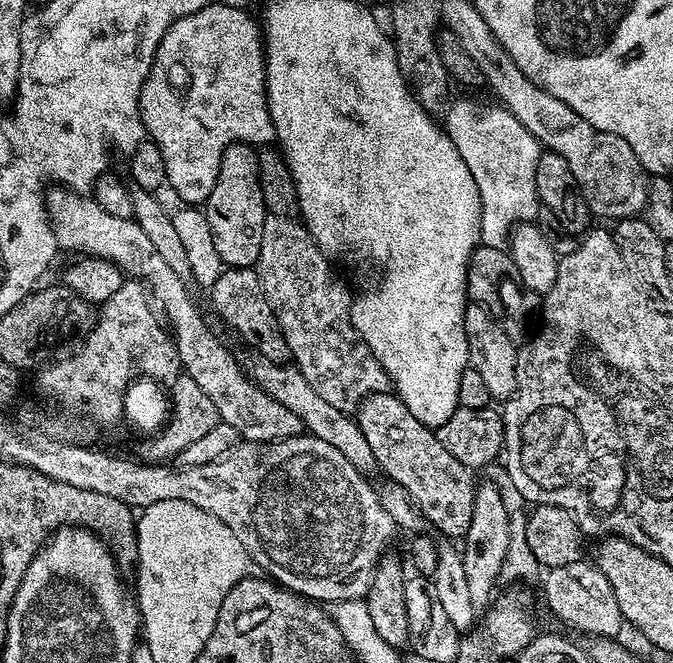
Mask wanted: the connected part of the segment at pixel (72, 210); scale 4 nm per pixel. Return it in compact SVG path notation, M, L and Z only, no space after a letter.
M63 186L53 187L47 193L46 207L48 219L52 221L52 237L56 240L57 249L64 251L65 248L68 252L76 252L72 254L106 258L110 262L114 262L114 266L122 269L125 277L142 278L155 307L162 313L163 319L172 333L172 340L176 343L181 369L187 376L194 378L194 382L198 382L198 387L206 393L206 398L210 398L210 402L214 402L223 423L234 426L234 430L238 430L238 434L248 442L285 440L291 436L299 436L305 431L304 423L298 418L298 414L294 414L294 410L286 410L286 406L282 406L282 402L274 402L274 398L261 392L260 387L252 383L246 375L242 364L239 364L232 357L231 350L208 329L203 314L196 309L191 296L188 294L186 282L178 278L178 274L174 274L174 270L170 270L170 266L158 254L158 250L154 250L150 238L146 238L146 233L142 231L142 226L138 226L131 218L114 217L109 211L96 204L95 199Z

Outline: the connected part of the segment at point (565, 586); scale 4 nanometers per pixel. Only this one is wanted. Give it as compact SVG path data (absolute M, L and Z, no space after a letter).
M583 559L570 566L549 568L543 573L544 600L548 608L564 624L569 624L576 632L585 632L585 637L595 638L607 636L619 637L620 627L626 621L622 610L618 610L618 598L614 598L614 590L610 590L610 582L606 582L606 574L596 569L595 563Z

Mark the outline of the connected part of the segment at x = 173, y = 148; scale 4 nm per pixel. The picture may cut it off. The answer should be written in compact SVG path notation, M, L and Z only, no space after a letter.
M210 2L202 10L198 10L189 16L184 16L178 22L174 22L170 26L170 30L166 30L166 34L160 39L160 45L154 54L152 65L150 66L150 74L140 91L140 121L144 123L145 133L158 146L158 150L162 150L162 162L166 162L167 187L169 189L173 188L184 199L181 201L188 206L203 205L204 201L210 198L210 190L214 190L214 182L218 182L222 154L231 144L257 142L256 140L264 140L260 142L272 142L276 138L276 131L272 125L270 110L268 109L268 95L266 94L266 82L264 81L264 42L262 39L262 28L257 21L255 24L247 16L248 14L243 8L226 6L223 2Z

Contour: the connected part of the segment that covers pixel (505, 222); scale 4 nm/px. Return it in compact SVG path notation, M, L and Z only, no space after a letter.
M458 101L448 110L446 131L478 186L480 244L486 248L507 249L512 229L524 221L535 221L536 212L542 206L536 193L536 171L542 149L510 109L499 102L491 103Z

